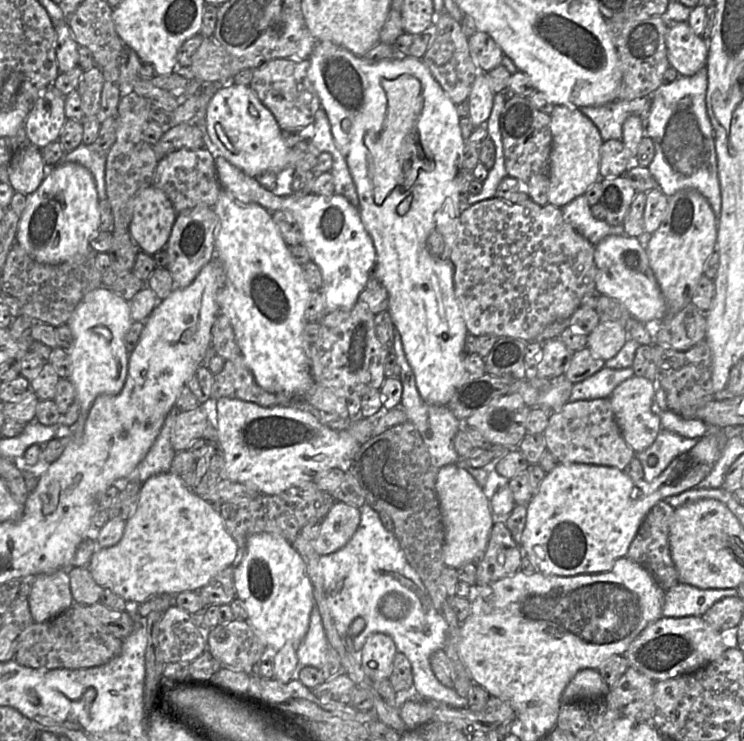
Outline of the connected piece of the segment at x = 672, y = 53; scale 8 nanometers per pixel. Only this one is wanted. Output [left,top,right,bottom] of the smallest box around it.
[666,22,708,76]

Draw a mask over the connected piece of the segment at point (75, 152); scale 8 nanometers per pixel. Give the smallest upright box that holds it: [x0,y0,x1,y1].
[59,143,108,200]

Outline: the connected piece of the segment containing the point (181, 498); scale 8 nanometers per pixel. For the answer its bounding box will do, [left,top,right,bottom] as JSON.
[88,473,239,604]

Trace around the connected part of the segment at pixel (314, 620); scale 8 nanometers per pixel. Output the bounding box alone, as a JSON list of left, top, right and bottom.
[295,604,328,674]

